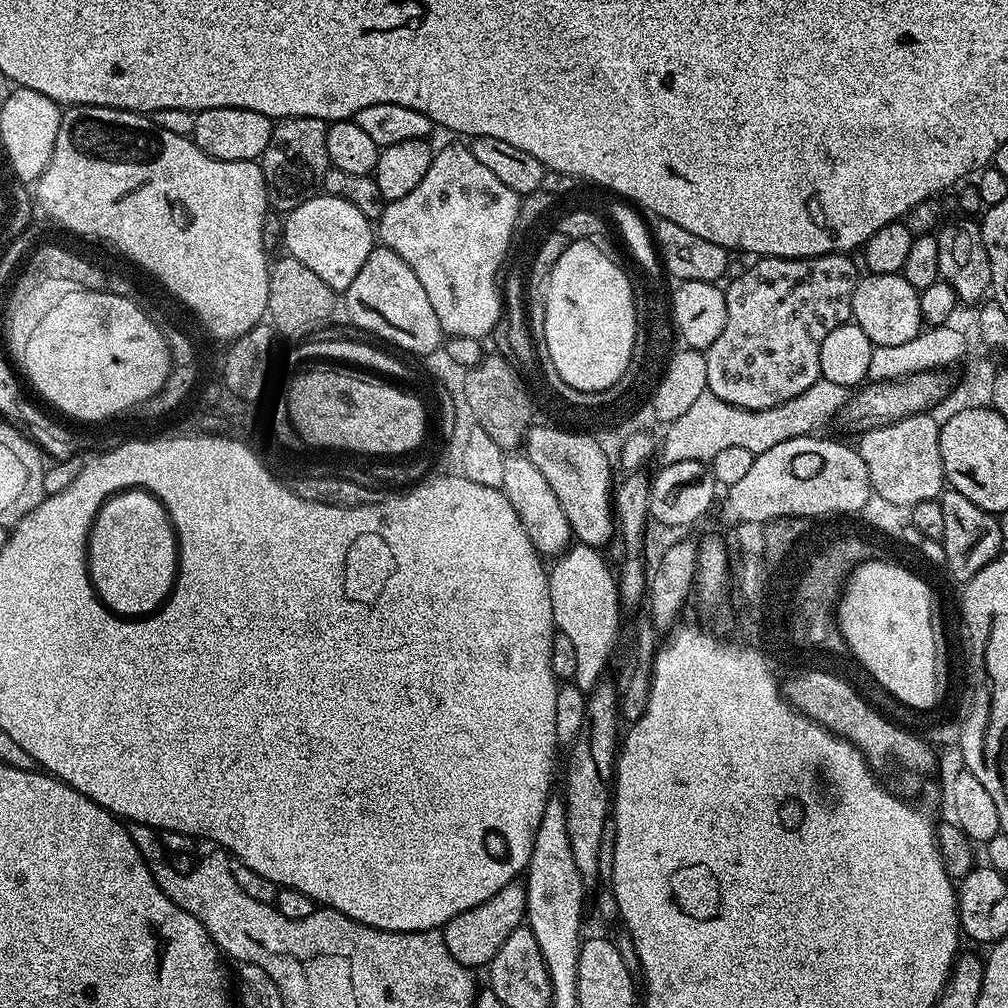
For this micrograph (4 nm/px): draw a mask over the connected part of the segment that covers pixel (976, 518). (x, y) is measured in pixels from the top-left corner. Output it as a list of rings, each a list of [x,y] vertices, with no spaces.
[[[948,490],[939,497],[942,506],[944,525],[940,542],[945,548],[945,562],[943,567],[959,582],[967,582],[982,570],[995,556],[999,556],[1006,537],[1000,529],[1000,521],[995,515],[982,506],[974,506],[970,498],[962,498],[962,494]]]

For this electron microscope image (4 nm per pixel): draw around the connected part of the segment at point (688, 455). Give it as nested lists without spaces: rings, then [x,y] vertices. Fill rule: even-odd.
[[[823,378],[816,380],[810,390],[802,390],[802,394],[790,398],[790,402],[782,402],[766,410],[739,408],[730,402],[722,402],[722,398],[707,391],[686,409],[682,418],[663,429],[662,447],[658,456],[661,456],[664,464],[673,464],[687,460],[710,462],[714,454],[729,446],[746,446],[746,450],[754,454],[765,452],[770,450],[770,446],[778,446],[778,442],[786,442],[790,438],[807,436],[820,430],[823,424],[830,423],[835,416],[837,419],[843,413],[849,399],[849,389]]]

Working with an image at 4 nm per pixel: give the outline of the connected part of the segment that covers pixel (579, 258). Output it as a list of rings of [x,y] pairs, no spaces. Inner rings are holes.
[[[573,240],[569,243],[568,248],[556,262],[546,279],[546,287],[542,292],[544,304],[544,338],[546,342],[546,350],[549,351],[550,362],[554,364],[555,370],[562,378],[562,382],[568,383],[572,387],[576,387],[580,391],[600,392],[606,390],[610,386],[614,386],[616,382],[623,376],[628,364],[632,360],[632,351],[634,350],[635,334],[636,334],[636,306],[635,296],[632,293],[632,281],[629,273],[626,274],[602,249],[598,243],[589,240]]]

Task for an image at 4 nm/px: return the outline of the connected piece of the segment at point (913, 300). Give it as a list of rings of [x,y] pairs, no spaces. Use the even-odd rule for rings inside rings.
[[[902,274],[861,275],[856,281],[852,299],[852,320],[859,328],[866,330],[866,338],[870,338],[875,347],[899,346],[902,342],[910,342],[910,338],[922,331],[919,291],[910,286]]]

